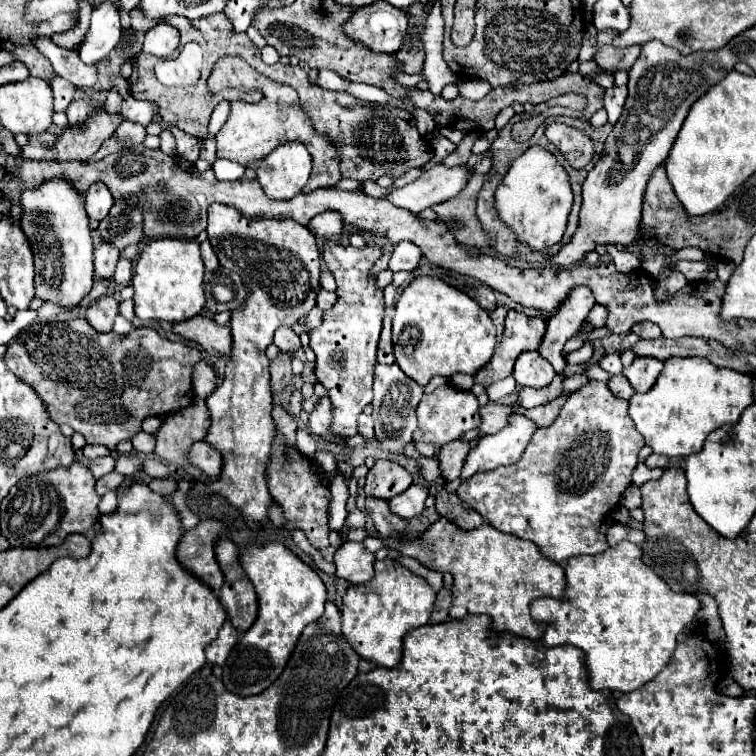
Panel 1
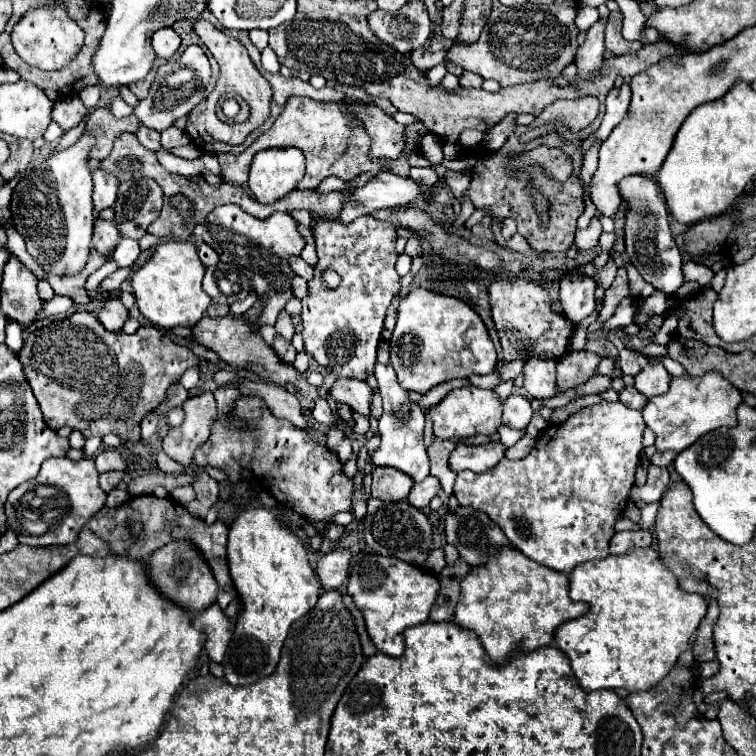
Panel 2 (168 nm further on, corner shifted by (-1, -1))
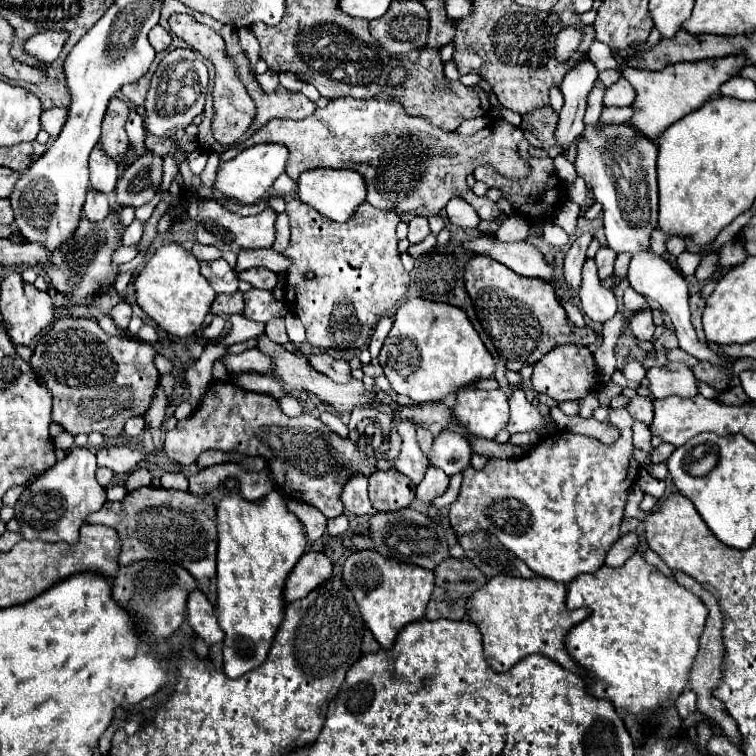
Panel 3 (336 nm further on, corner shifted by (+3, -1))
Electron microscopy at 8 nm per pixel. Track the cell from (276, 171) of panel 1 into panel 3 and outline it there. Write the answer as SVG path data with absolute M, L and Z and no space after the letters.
M272 143L254 145L254 147L244 149L240 155L236 155L234 159L226 161L220 167L214 187L224 197L236 199L242 205L252 205L260 201L262 195L274 185L274 181L286 171L286 163L288 163L288 149L284 145L272 145Z

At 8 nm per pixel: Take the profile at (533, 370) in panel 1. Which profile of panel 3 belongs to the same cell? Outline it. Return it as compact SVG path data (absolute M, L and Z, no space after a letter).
M560 345L546 353L536 365L532 373L532 389L540 395L548 395L554 401L576 401L584 397L590 389L596 389L596 373L594 373L594 357L588 347L580 345Z

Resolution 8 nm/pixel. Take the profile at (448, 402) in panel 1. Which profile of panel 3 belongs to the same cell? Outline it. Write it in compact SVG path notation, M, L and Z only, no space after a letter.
M466 387L460 389L452 415L474 437L494 439L508 423L508 397L502 389L482 391Z

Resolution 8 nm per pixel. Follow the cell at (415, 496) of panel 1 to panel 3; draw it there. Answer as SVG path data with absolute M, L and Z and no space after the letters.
M428 467L422 483L416 487L416 499L424 503L432 503L438 495L442 495L448 487L448 475L444 475L442 469Z

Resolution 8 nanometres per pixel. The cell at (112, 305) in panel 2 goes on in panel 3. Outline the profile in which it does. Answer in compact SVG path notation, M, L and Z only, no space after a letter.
M120 301L118 305L112 307L110 317L112 317L112 321L114 321L120 329L126 329L126 327L128 327L128 321L130 321L130 317L132 317L132 307L130 307L126 301Z

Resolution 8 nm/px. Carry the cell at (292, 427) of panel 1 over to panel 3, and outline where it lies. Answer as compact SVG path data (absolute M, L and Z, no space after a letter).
M290 395L278 399L278 405L280 405L280 409L282 409L288 417L296 417L296 415L302 413L302 405L300 405L300 401L296 401L296 399L290 397Z

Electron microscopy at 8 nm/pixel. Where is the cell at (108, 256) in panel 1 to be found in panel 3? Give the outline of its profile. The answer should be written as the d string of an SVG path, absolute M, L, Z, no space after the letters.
M88 191L82 213L84 213L84 217L86 217L88 221L92 221L92 223L100 223L100 221L104 221L104 217L108 217L108 213L110 213L108 197L106 197L104 193Z

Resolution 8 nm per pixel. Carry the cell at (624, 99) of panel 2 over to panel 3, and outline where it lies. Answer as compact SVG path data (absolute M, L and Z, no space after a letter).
M620 77L618 83L606 89L604 107L630 107L634 101L634 95L636 91L632 89L632 85L624 77Z

